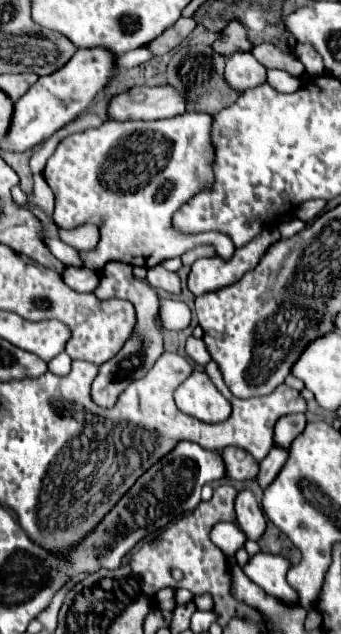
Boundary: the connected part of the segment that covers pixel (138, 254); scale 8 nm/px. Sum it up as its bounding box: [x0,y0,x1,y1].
[44,112,234,272]

